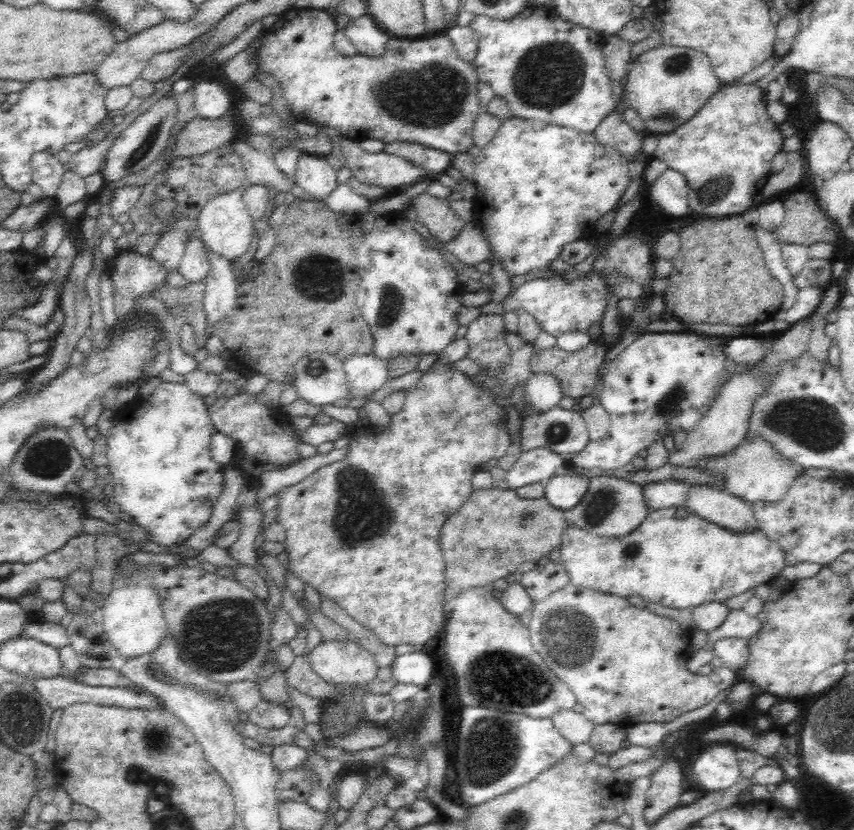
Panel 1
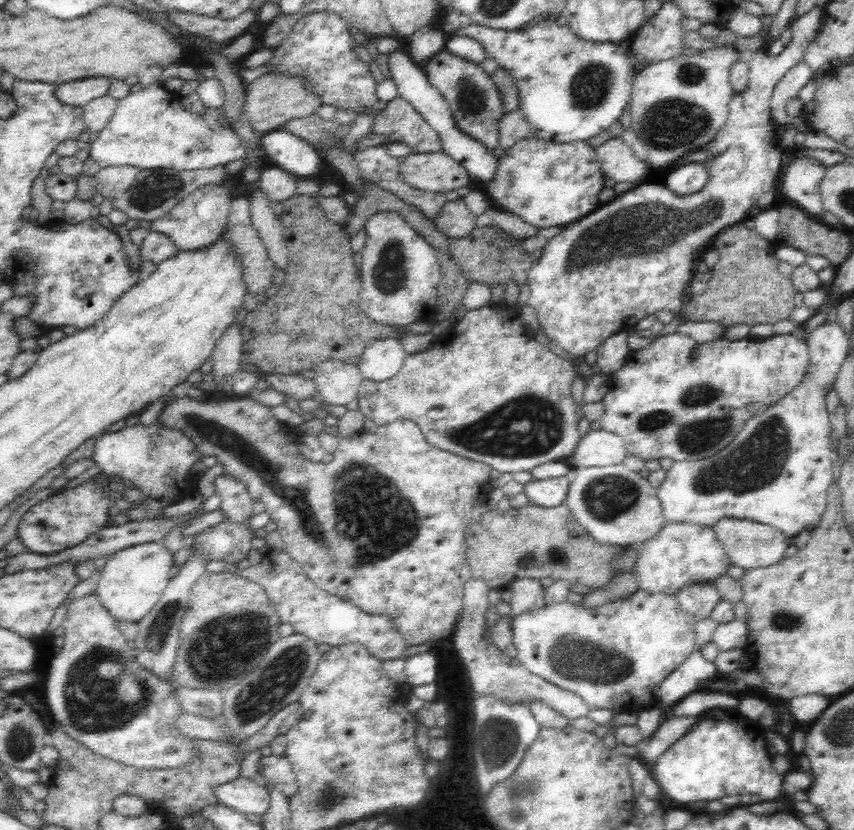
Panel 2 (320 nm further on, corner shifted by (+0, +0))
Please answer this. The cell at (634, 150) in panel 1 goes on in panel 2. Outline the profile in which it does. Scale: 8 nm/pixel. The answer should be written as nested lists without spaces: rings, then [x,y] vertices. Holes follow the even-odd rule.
[[[612,138],[596,148],[602,174],[614,182],[638,184],[648,174],[648,164],[634,155],[632,148],[621,138]]]

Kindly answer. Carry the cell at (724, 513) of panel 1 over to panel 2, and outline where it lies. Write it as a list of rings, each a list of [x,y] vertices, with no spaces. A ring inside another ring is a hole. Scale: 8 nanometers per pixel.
[[[729,517],[718,522],[713,530],[716,533],[716,539],[722,544],[729,562],[743,570],[769,567],[781,562],[790,546],[788,537],[776,528],[750,520],[735,520]]]

